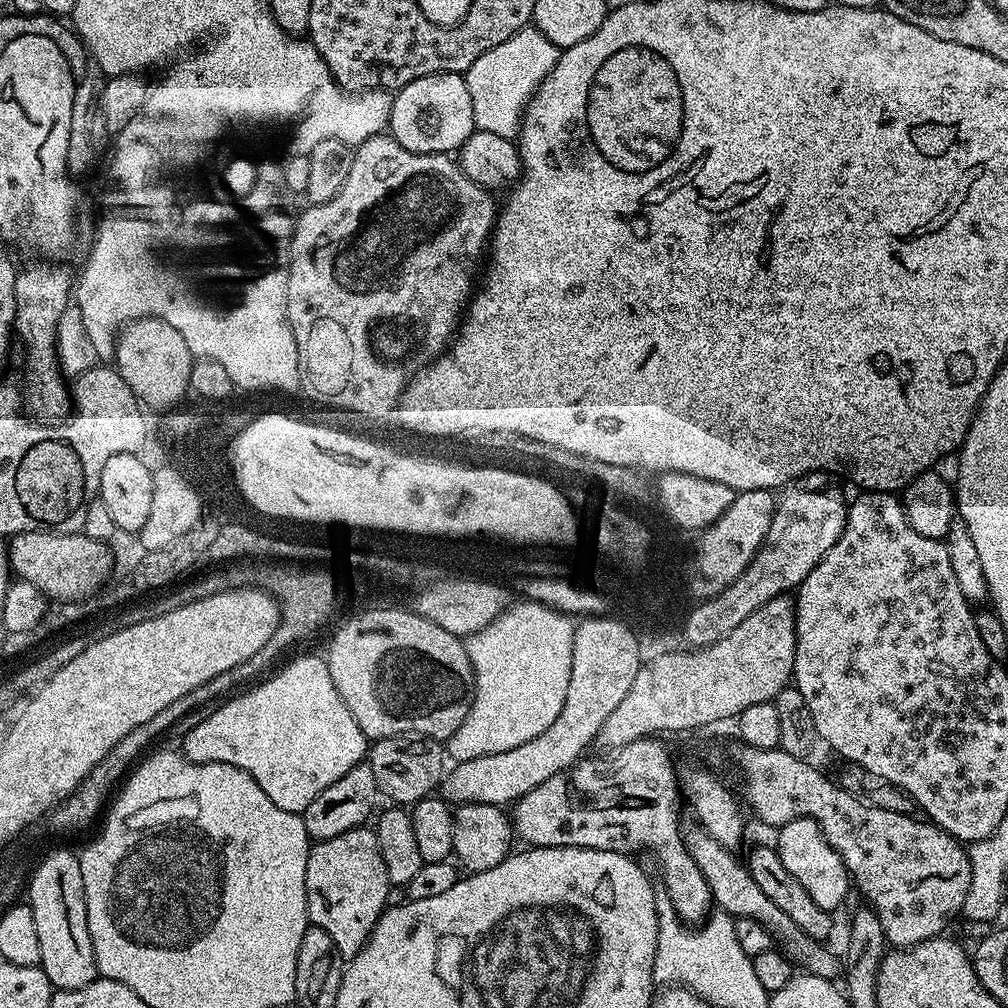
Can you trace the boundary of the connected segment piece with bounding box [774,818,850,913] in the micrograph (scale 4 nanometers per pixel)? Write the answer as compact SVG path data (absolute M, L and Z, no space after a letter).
M794 818L794 822L783 824L775 836L774 847L778 858L782 858L782 866L786 866L786 870L798 878L810 898L814 898L814 902L818 902L818 906L827 912L835 913L836 908L842 907L848 896L848 884L850 888L848 867L844 865L844 859L837 849L826 842L818 822L810 818Z

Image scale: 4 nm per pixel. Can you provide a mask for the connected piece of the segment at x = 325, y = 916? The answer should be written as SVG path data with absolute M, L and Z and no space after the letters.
M371 827L346 830L334 838L317 840L306 858L306 906L314 927L330 934L337 952L345 961L353 960L368 941L368 936L389 903L386 862L378 850L378 838Z

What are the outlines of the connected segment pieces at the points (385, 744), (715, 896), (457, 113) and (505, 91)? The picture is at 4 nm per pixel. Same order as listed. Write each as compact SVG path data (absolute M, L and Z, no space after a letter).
M392 737L375 741L368 752L377 791L391 803L410 806L431 795L443 779L446 752L439 741L423 737Z
M692 826L692 829L684 832L684 845L690 858L694 858L698 870L702 870L702 878L706 878L706 882L710 886L713 905L719 911L726 912L733 918L738 916L754 918L772 936L779 951L783 952L793 965L800 967L801 964L804 967L801 969L805 973L830 981L835 981L841 975L841 957L836 957L827 948L829 946L827 943L814 939L809 932L802 930L802 926L793 922L785 912L778 910L778 906L774 906L774 902L770 898L766 898L766 894L762 894L758 882L754 882L754 878L748 872L747 863L741 857L739 860L733 849L714 842L711 834L699 826Z
M439 72L414 78L392 98L390 135L406 150L422 154L452 154L478 128L478 104L472 101L465 77L458 72Z
M534 26L518 30L506 42L494 46L494 50L486 50L482 61L484 68L484 104L482 100L482 128L490 134L502 134L502 138L513 139L519 133L520 122L524 118L524 110L531 102L546 74L554 70L561 49L546 38Z

